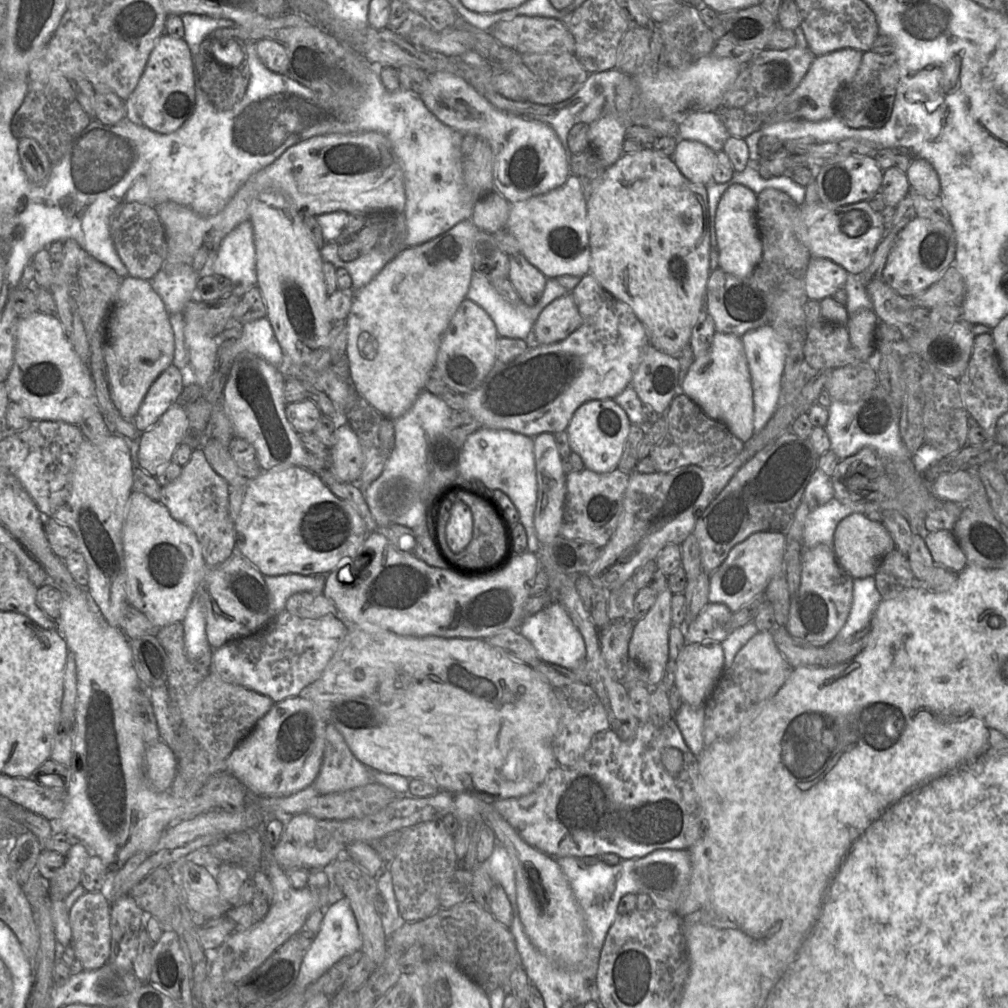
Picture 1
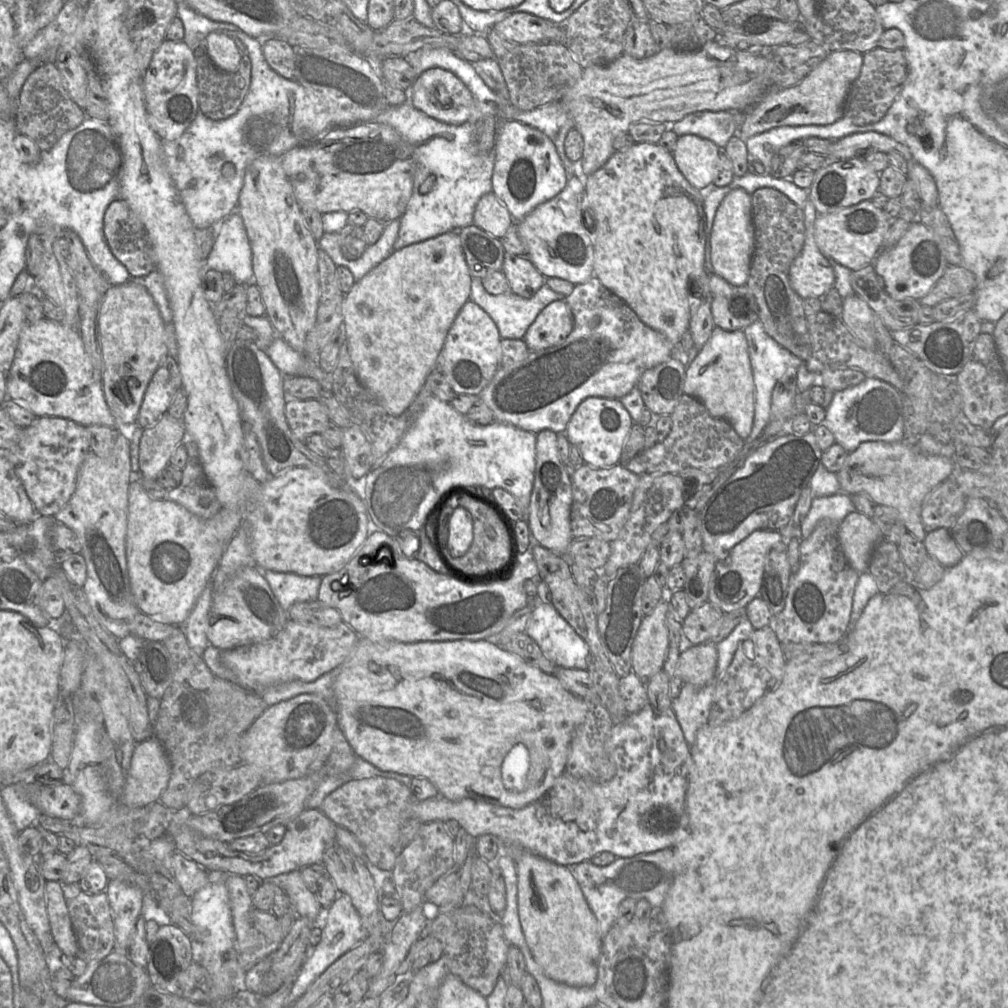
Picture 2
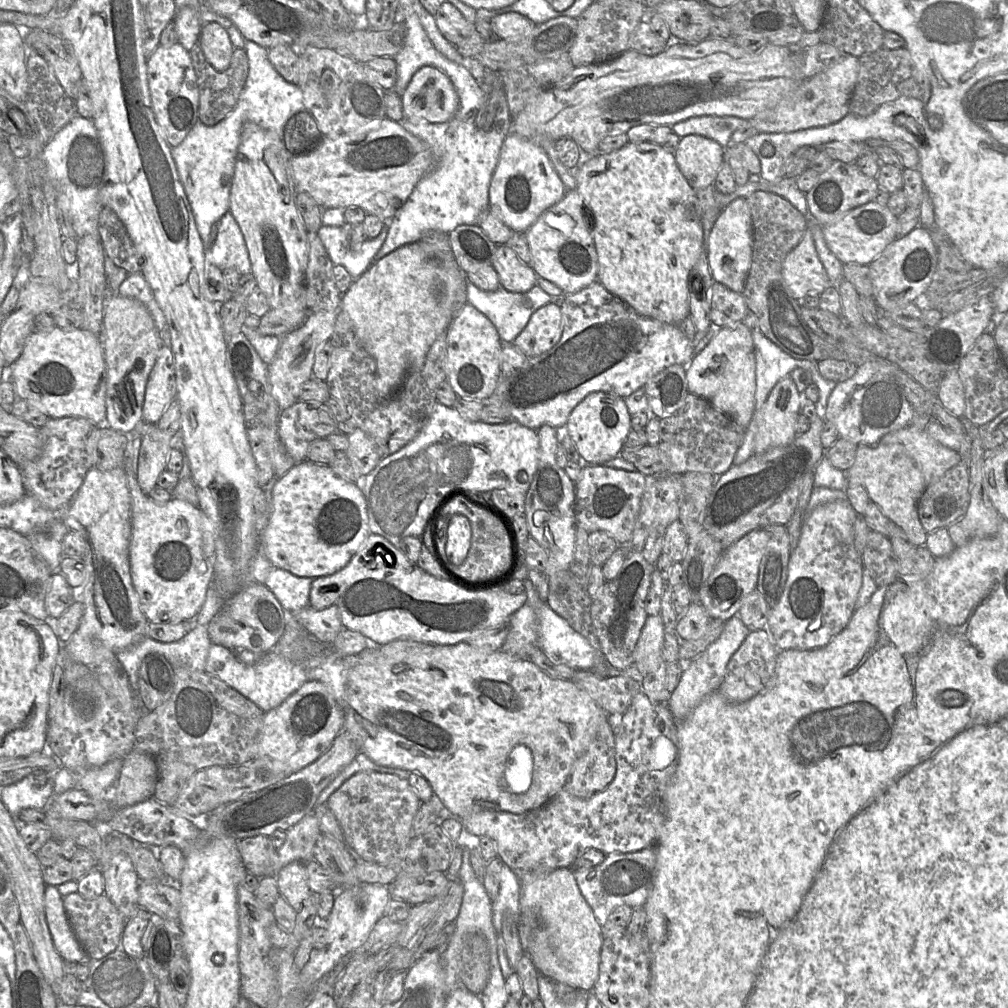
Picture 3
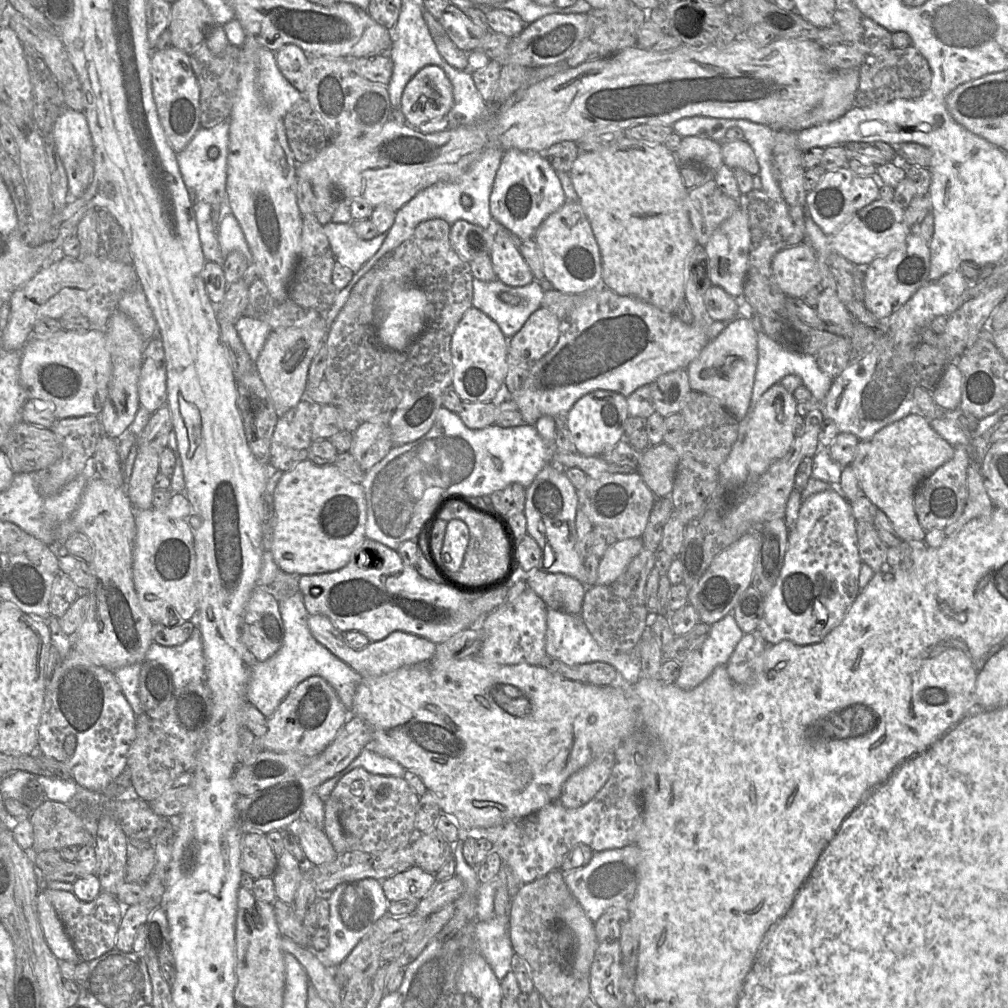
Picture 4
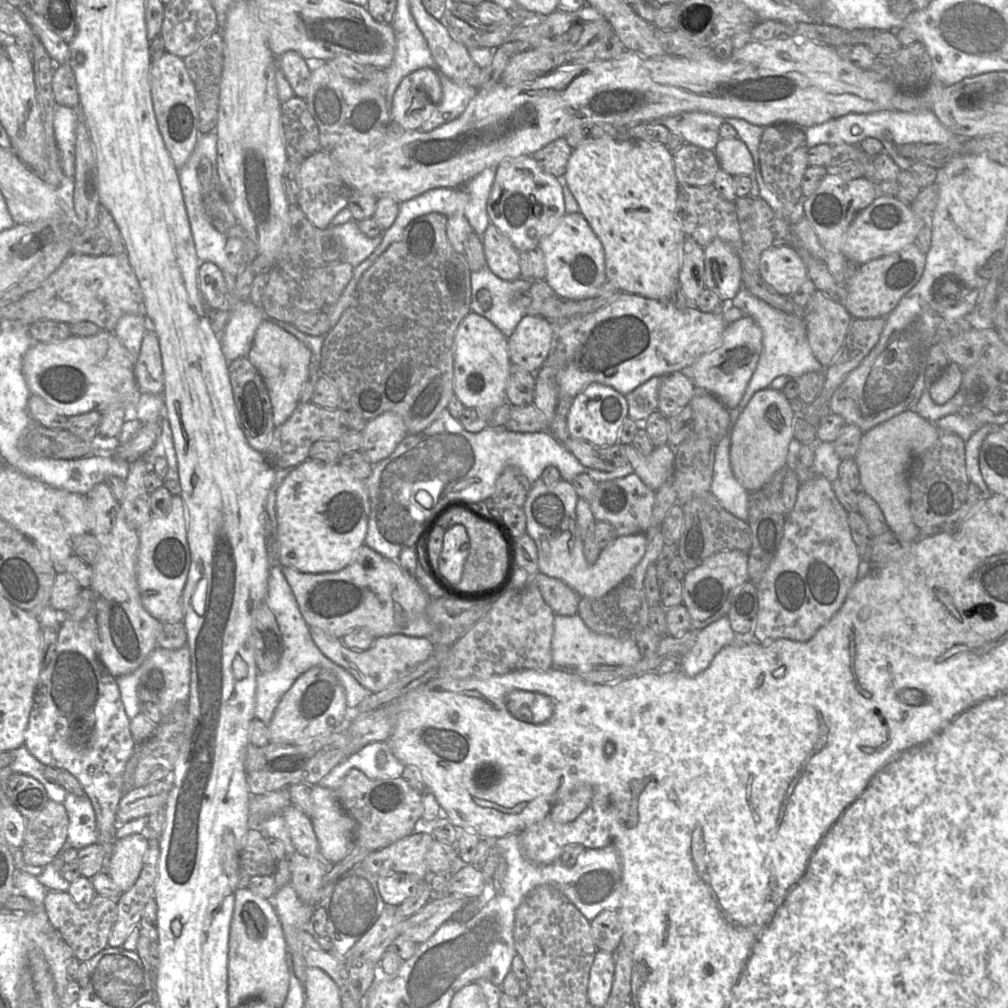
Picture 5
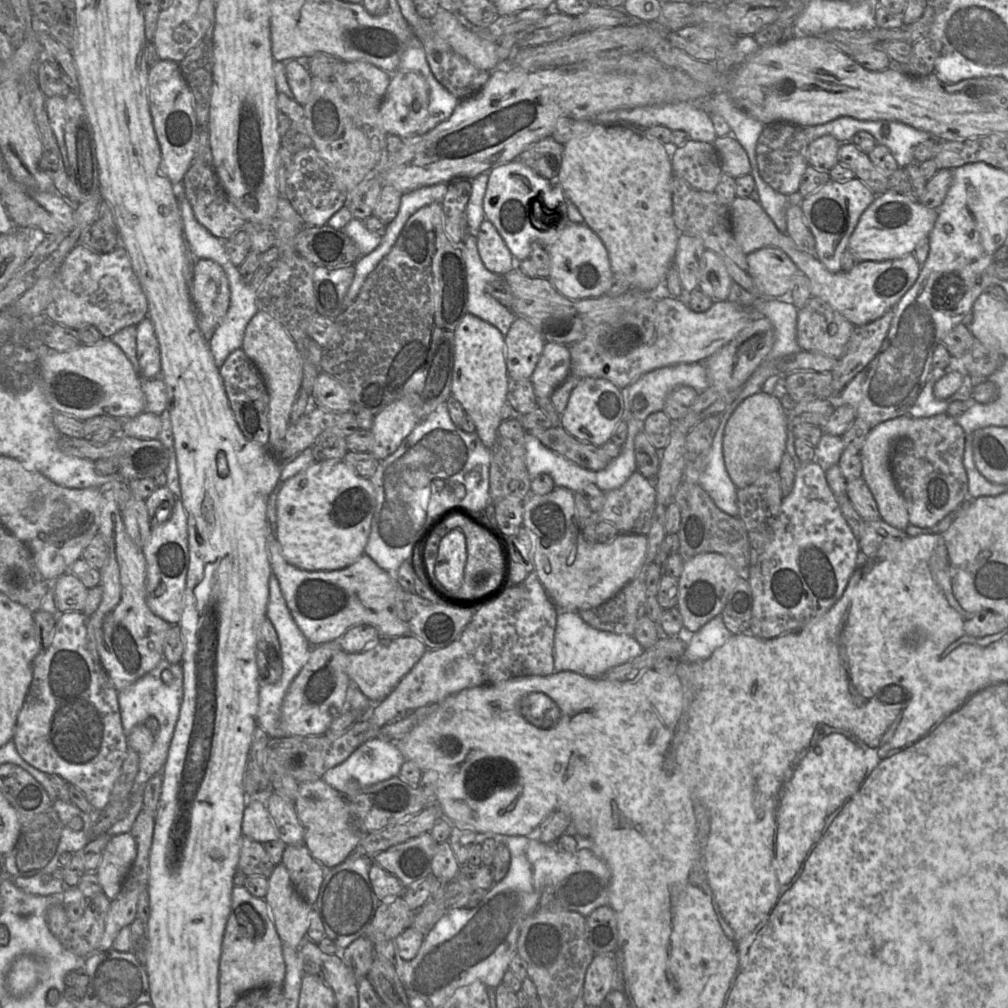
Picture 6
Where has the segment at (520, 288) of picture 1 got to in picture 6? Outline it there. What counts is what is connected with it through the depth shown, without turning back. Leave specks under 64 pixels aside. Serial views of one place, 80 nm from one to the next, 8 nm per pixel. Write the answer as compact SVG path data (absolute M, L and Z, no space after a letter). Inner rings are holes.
M487 218L480 225L476 240L481 260L490 272L504 276L517 265L496 227Z

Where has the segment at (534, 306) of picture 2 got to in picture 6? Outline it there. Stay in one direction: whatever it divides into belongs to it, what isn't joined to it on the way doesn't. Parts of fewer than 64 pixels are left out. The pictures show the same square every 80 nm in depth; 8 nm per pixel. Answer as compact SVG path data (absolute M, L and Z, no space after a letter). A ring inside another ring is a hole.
M471 234L460 246L467 271L467 313L496 327L504 336L517 316L487 293L490 282L503 279L484 266L477 249L476 237Z

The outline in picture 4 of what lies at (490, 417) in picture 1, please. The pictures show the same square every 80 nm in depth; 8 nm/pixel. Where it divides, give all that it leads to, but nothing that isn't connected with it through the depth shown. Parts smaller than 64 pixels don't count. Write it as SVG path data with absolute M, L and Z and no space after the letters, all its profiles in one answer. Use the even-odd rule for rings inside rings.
M604 288L600 292L593 292L585 297L580 298L579 303L574 307L568 316L561 320L560 324L560 335L556 345L551 351L549 351L541 359L531 363L529 375L524 384L509 396L509 398L516 403L521 416L525 424L534 425L536 421L542 416L552 416L557 419L562 419L566 416L568 411L574 405L574 403L582 396L596 391L596 390L608 390L621 394L625 398L633 393L637 388L649 385L655 381L659 376L673 372L679 369L685 369L688 365L696 359L705 346L710 341L705 332L706 325L699 325L696 323L685 324L675 314L666 313L659 308L641 301L639 299L618 295L608 288Z

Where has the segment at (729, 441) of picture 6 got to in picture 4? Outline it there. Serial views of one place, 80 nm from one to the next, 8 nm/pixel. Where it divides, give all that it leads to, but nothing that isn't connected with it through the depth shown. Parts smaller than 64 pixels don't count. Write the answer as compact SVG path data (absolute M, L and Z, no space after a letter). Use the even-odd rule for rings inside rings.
M780 383L771 386L759 399L748 424L742 455L749 473L761 474L790 449L795 436L797 401Z

